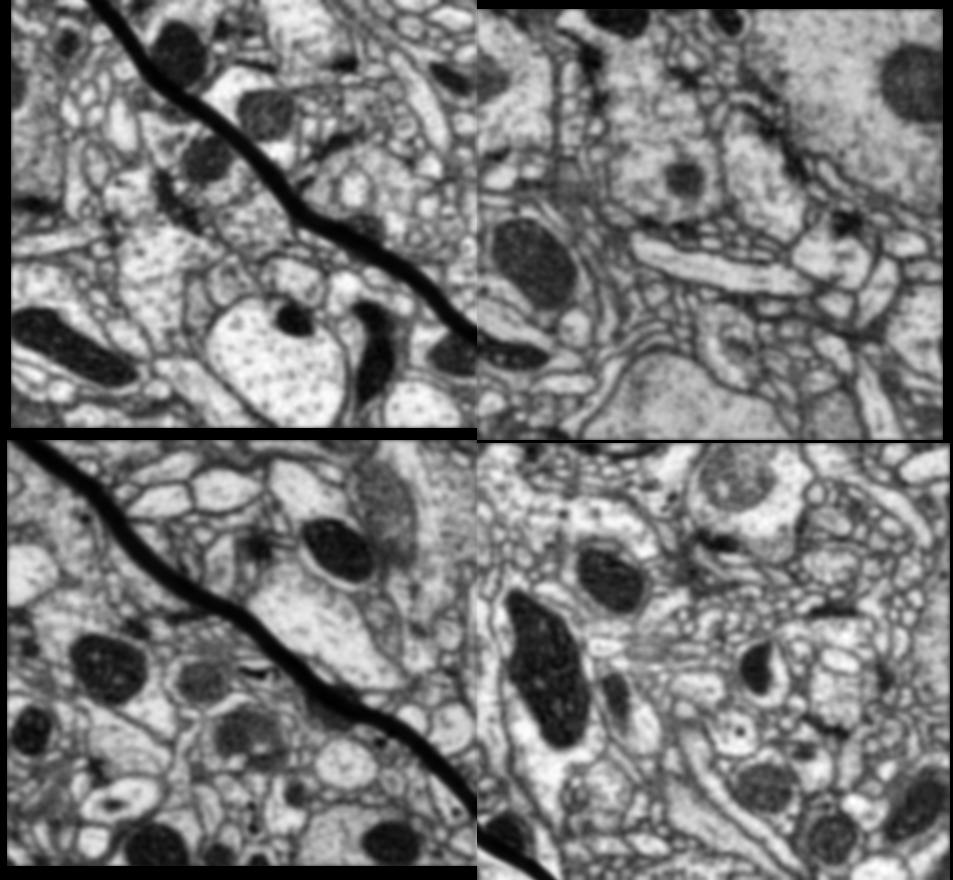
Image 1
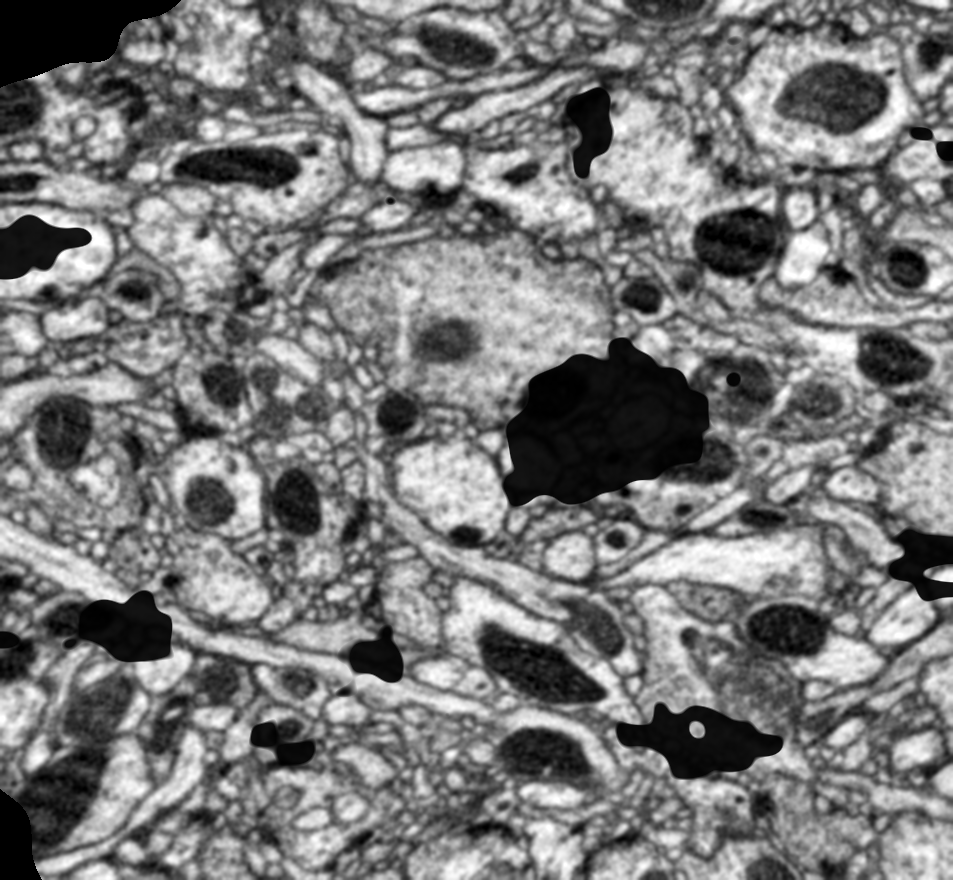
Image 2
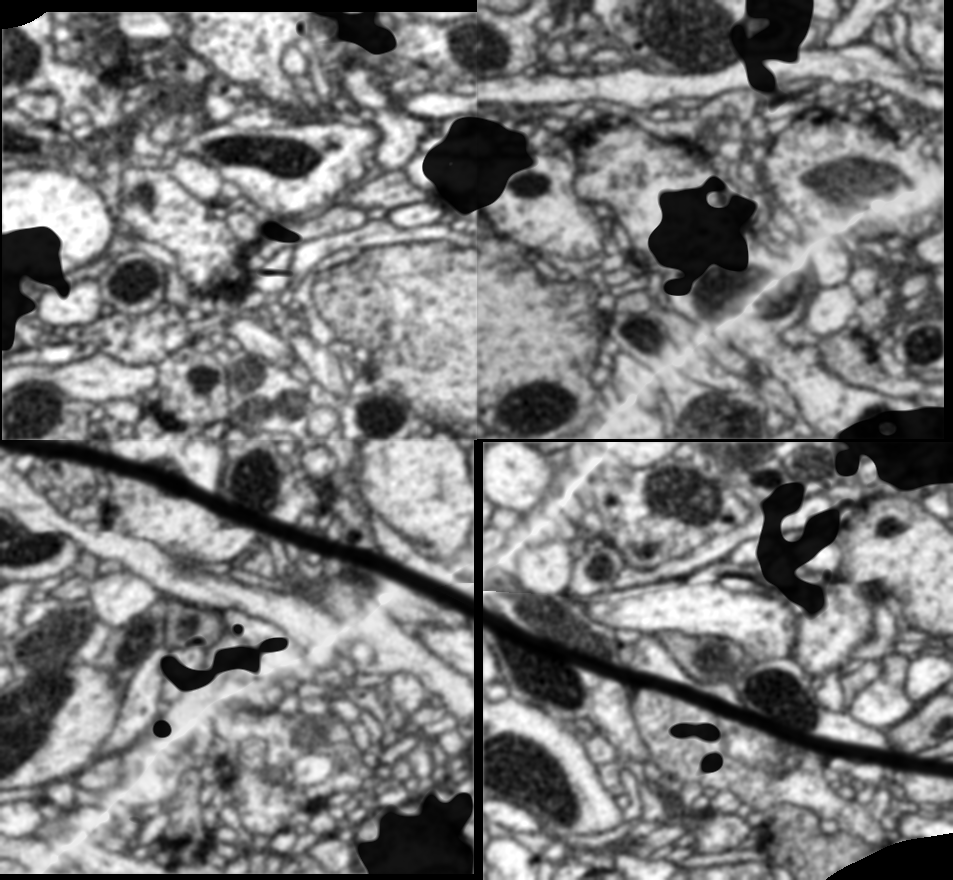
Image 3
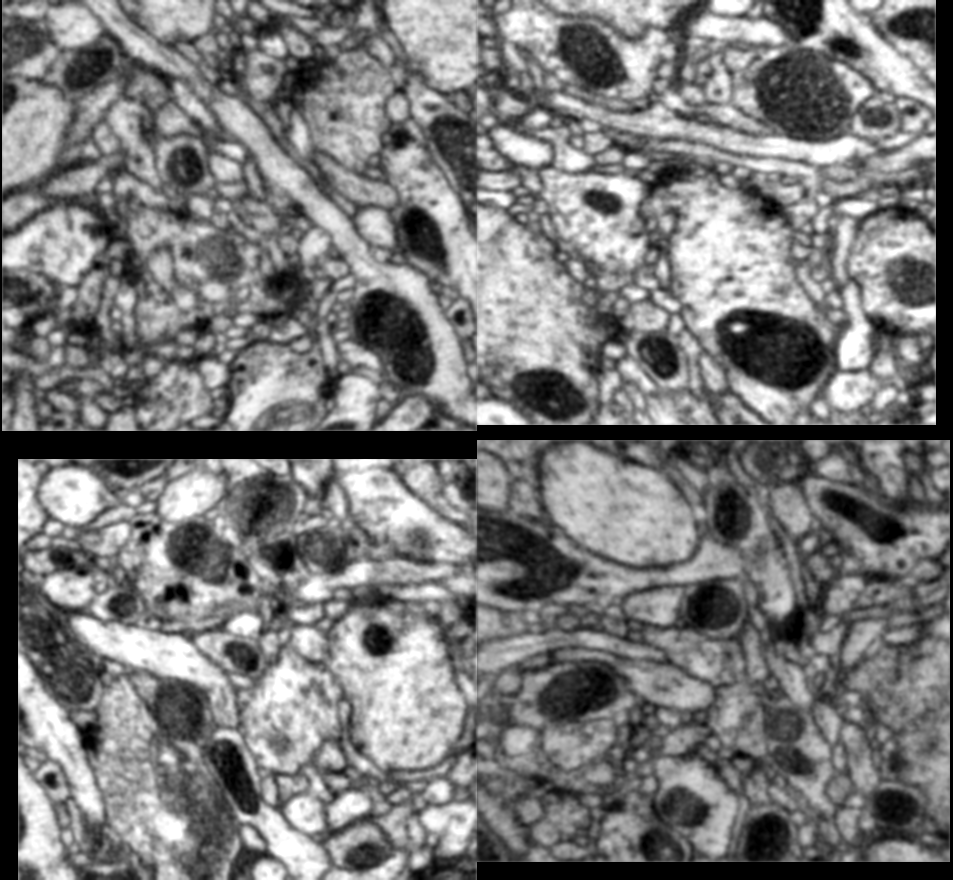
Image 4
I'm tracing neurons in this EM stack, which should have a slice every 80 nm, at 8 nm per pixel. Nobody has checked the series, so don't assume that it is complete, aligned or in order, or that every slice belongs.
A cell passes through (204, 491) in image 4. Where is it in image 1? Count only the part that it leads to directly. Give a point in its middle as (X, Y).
(344, 763)

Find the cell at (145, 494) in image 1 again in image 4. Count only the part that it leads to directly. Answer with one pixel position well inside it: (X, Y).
(352, 806)

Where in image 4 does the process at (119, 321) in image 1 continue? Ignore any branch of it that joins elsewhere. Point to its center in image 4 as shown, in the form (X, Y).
(787, 502)

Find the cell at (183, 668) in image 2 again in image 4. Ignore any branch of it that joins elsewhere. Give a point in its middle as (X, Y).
(71, 25)

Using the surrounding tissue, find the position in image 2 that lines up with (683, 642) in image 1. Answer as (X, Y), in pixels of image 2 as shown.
(446, 748)

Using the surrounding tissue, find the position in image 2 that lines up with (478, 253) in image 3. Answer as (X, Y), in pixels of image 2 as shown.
(481, 249)

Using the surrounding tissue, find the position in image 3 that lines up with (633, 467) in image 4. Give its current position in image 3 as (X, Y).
(38, 174)

